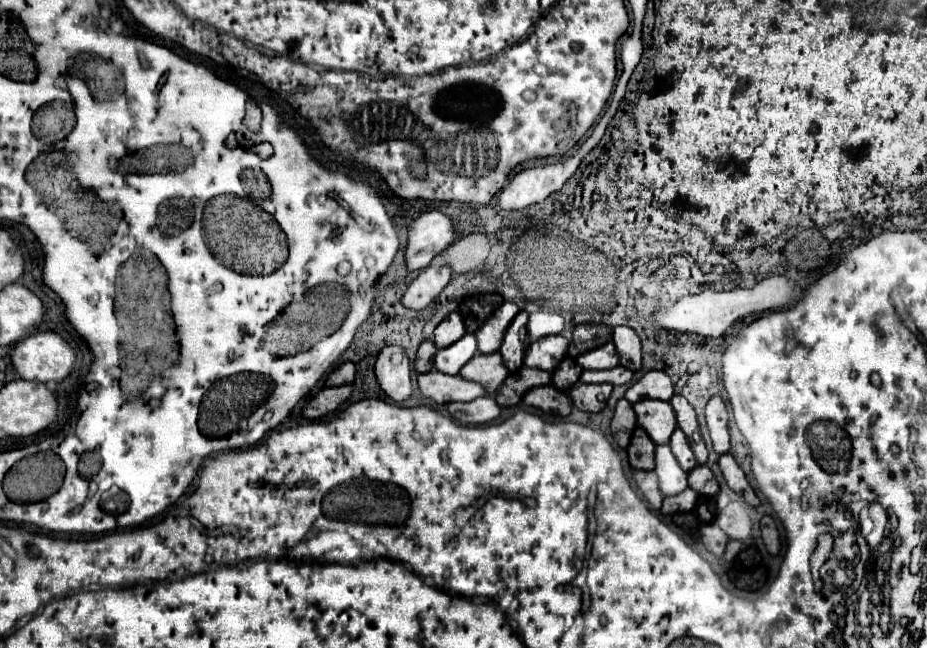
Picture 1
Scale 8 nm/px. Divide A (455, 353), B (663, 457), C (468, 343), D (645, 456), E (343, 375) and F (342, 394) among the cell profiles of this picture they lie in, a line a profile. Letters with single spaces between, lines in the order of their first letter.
A C
B
D
E
F

